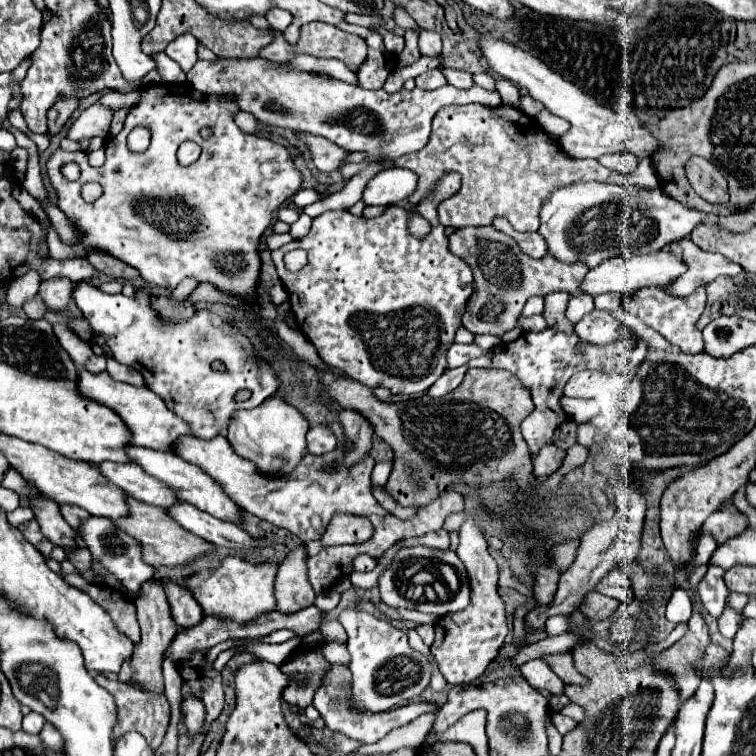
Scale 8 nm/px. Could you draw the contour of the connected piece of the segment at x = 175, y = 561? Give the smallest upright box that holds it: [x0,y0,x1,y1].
[112,497,214,567]

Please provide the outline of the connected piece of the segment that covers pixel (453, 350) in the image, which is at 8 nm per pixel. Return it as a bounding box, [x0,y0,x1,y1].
[448,343,484,367]

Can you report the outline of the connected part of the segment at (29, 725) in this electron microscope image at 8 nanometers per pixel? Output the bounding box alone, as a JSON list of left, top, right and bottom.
[22,713,44,735]

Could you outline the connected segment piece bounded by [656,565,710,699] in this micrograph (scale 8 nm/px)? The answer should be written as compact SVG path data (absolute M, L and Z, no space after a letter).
M706 565L698 567L692 577L690 577L690 591L694 593L696 601L694 601L694 613L688 621L688 633L674 643L668 651L664 651L656 661L660 665L664 665L664 669L668 669L668 673L672 673L676 687L680 691L682 699L688 699L698 683L700 683L700 673L696 673L696 661L700 661L700 657L704 657L704 649L710 645L710 631L708 625L704 621L704 615L700 611L700 595L698 595L698 583L702 581L702 577L706 575Z

